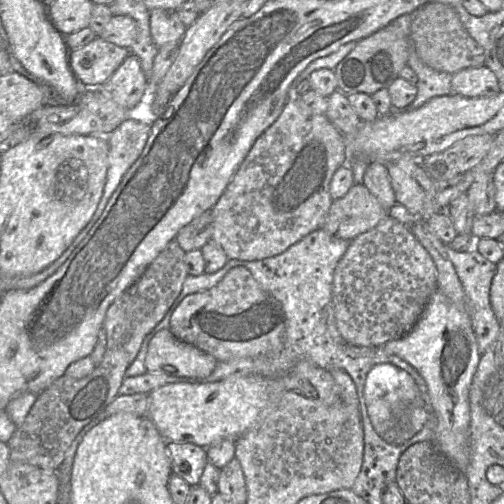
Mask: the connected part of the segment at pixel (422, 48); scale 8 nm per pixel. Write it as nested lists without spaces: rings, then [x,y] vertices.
[[[430,1],[411,14],[410,39],[416,45],[419,58],[427,66],[437,71],[455,74],[469,67],[485,65],[483,47],[467,32],[452,6]]]

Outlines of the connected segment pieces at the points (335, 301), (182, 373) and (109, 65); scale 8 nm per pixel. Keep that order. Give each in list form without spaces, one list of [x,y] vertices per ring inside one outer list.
[[[390,215],[376,227],[353,239],[335,268],[332,283],[332,304],[338,331],[345,341],[355,346],[382,346],[389,341],[397,340],[413,329],[435,290],[437,290],[437,270],[432,257],[419,243],[410,228]]]
[[[167,328],[153,335],[144,361],[147,372],[197,379],[209,376],[217,362],[212,355],[178,339]]]
[[[97,37],[88,45],[69,51],[69,65],[84,88],[102,87],[130,55],[130,50]]]

